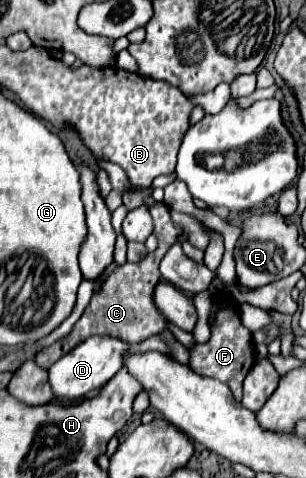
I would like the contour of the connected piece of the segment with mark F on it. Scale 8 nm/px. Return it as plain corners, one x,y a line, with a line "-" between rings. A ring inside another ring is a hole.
226,291
214,293
212,301
216,305
216,315
212,321
212,335
210,335
208,343
192,345
190,367
200,375
216,377
216,379
224,381
232,389
236,401
240,401
242,399
242,381
256,363
256,347
252,341
252,331
240,321
238,303
234,299
230,299
230,295
-
224,297
228,297
228,299
224,299

